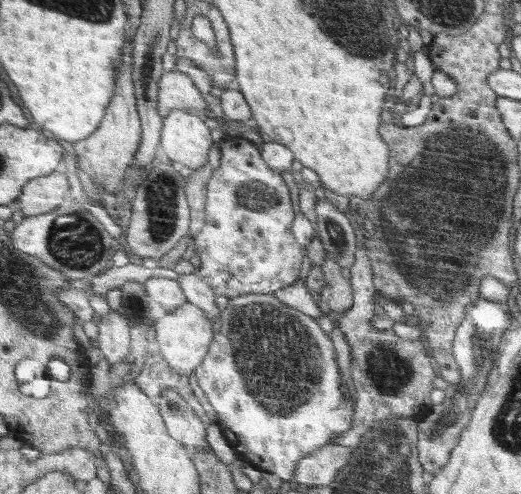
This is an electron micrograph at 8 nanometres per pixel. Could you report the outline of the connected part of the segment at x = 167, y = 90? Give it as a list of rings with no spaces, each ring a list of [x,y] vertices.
[[[175,69],[164,72],[159,79],[159,114],[165,118],[170,111],[199,110],[205,108],[206,102],[201,98],[201,92],[193,86],[191,78]]]

